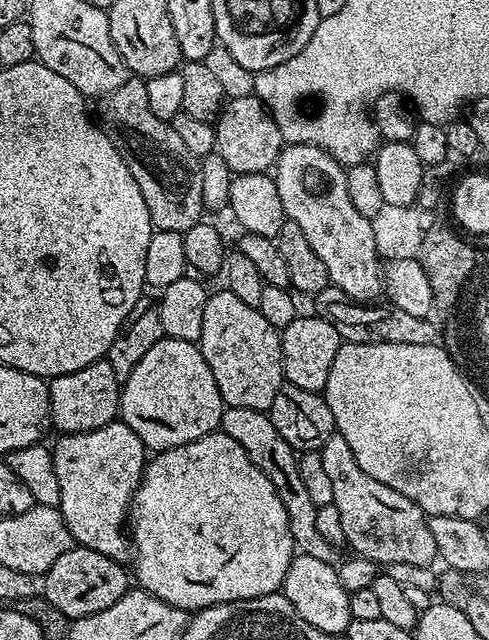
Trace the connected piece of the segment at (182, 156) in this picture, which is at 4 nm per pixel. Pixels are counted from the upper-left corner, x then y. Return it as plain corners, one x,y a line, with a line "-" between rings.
130,76
115,92
96,103
95,118
105,135
115,144
123,164
131,168
143,200
147,200
149,219
158,231
184,232
203,218
203,176
201,164
184,146
179,132
170,123
159,120
147,104
146,79

